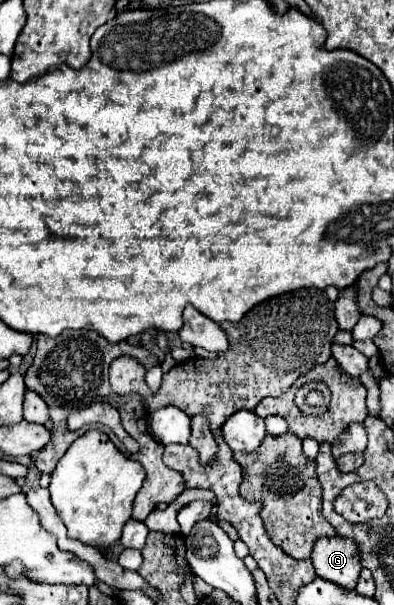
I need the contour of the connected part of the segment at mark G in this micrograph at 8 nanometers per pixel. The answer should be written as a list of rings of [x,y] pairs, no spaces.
[[[320,537],[312,549],[312,563],[316,575],[354,589],[360,575],[360,557],[354,539],[348,537]]]

